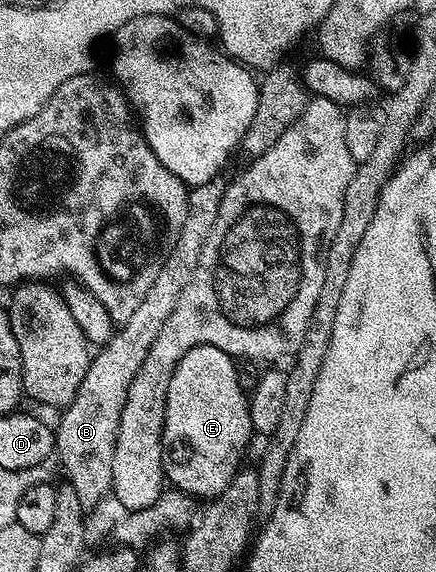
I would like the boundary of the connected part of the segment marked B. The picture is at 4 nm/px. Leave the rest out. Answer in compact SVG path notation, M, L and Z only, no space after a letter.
M217 176L188 192L185 223L181 223L177 243L173 243L161 271L157 271L157 279L153 279L145 299L141 299L133 315L129 315L129 319L122 322L121 327L116 328L111 338L92 356L89 371L85 371L85 379L81 379L81 387L77 387L77 395L62 410L63 418L59 425L54 426L54 456L57 461L59 457L63 464L66 480L77 491L77 499L81 499L81 507L85 511L97 508L106 497L112 496L113 455L121 411L129 395L129 383L133 383L133 375L141 371L141 363L145 363L149 347L153 347L169 315L173 315L173 307L177 307L181 291L189 287L193 271L197 271L201 251L205 251L205 239L209 239L209 231L213 231L213 223L217 223L217 211L221 211L221 199L227 190L228 182L223 180L222 176Z

